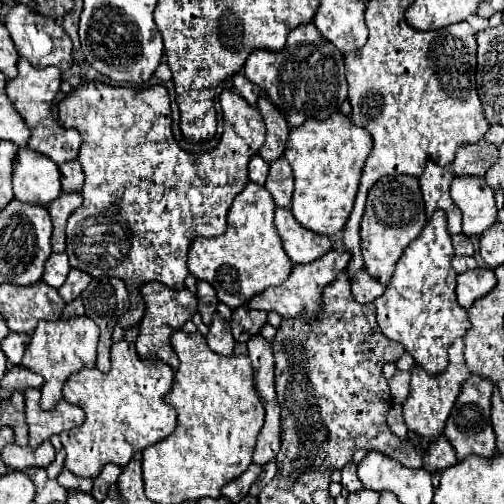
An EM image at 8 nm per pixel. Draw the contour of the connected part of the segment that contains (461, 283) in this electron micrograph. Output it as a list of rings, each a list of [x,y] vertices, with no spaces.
[[[475,268],[457,276],[457,300],[469,310],[471,304],[485,296],[495,286],[495,274],[491,268]]]

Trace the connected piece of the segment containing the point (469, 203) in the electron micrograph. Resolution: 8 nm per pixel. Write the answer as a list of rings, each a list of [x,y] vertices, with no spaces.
[[[455,176],[451,198],[463,212],[463,234],[483,234],[497,220],[493,190],[479,176]]]

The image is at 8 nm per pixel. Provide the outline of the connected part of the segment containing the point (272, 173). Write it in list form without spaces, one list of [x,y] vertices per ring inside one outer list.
[[[279,158],[269,164],[269,174],[265,188],[273,194],[277,206],[289,206],[293,196],[293,170],[285,158]]]

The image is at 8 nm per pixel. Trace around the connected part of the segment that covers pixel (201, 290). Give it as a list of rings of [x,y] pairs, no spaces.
[[[203,280],[197,282],[197,300],[199,300],[199,308],[197,310],[199,310],[201,318],[203,318],[203,322],[209,324],[213,312],[217,310],[217,302],[219,300],[215,296],[215,290],[207,282],[203,282]]]

